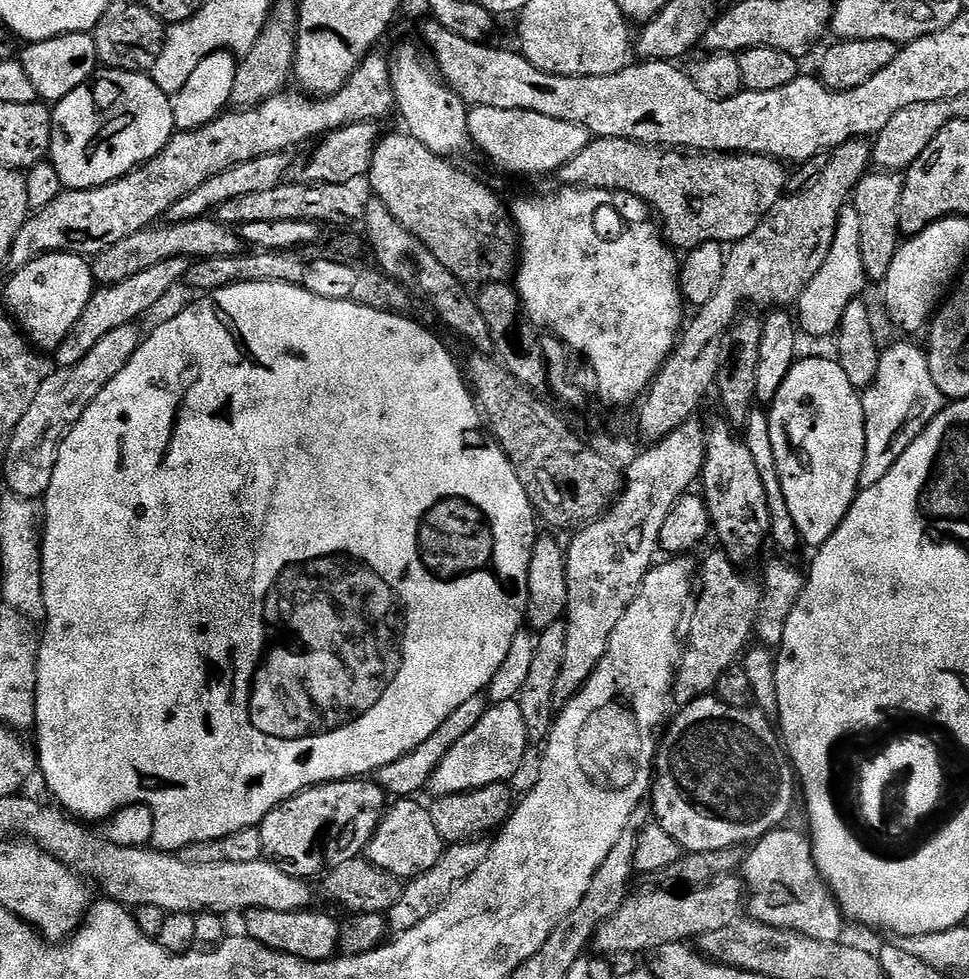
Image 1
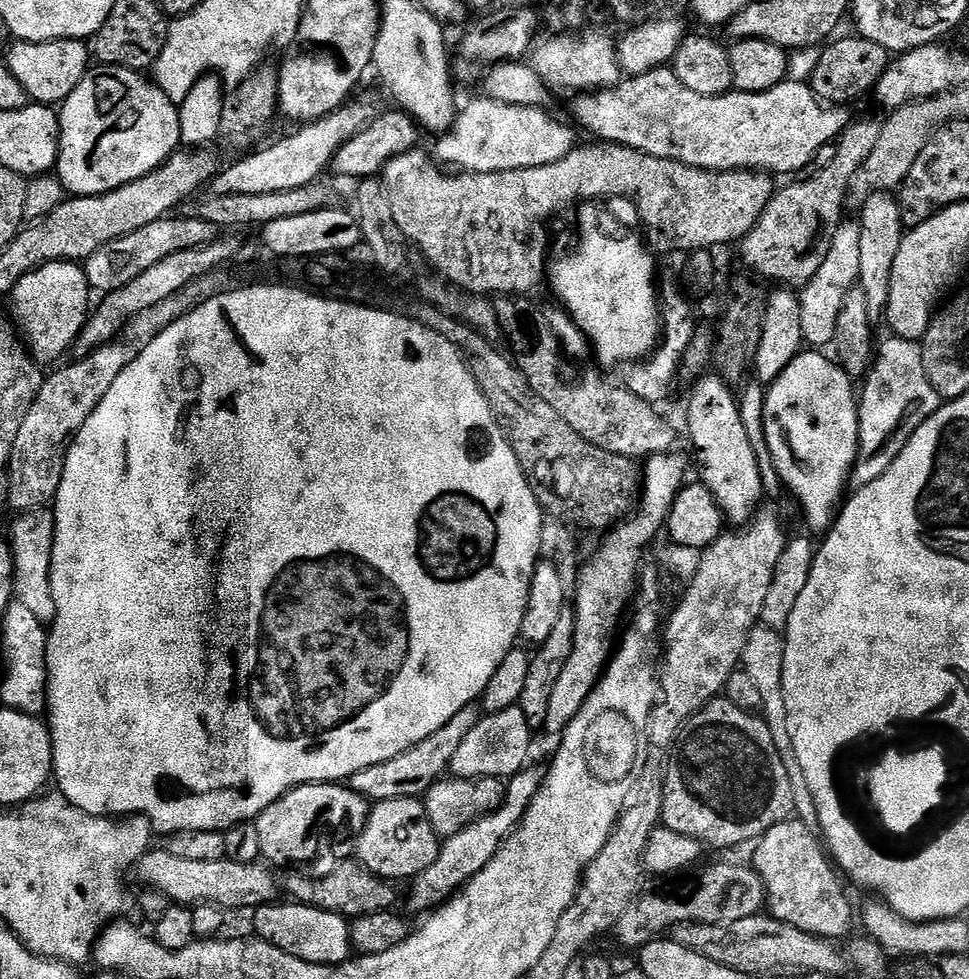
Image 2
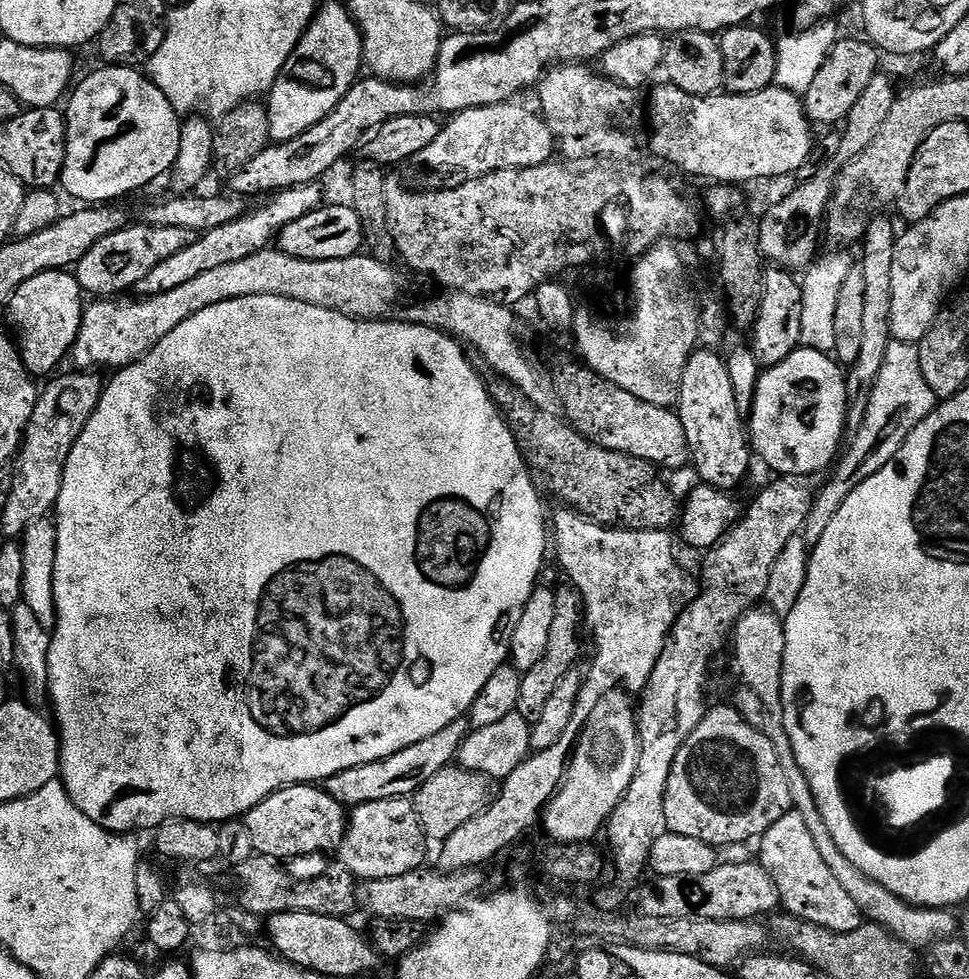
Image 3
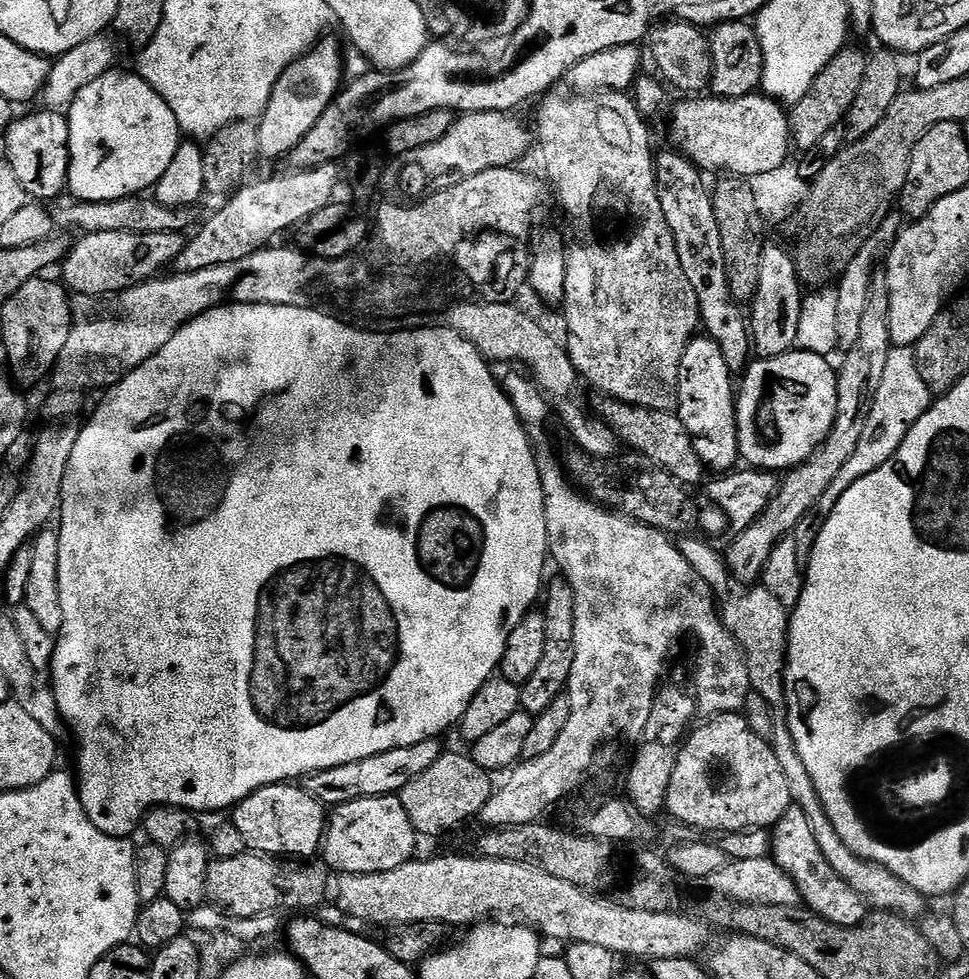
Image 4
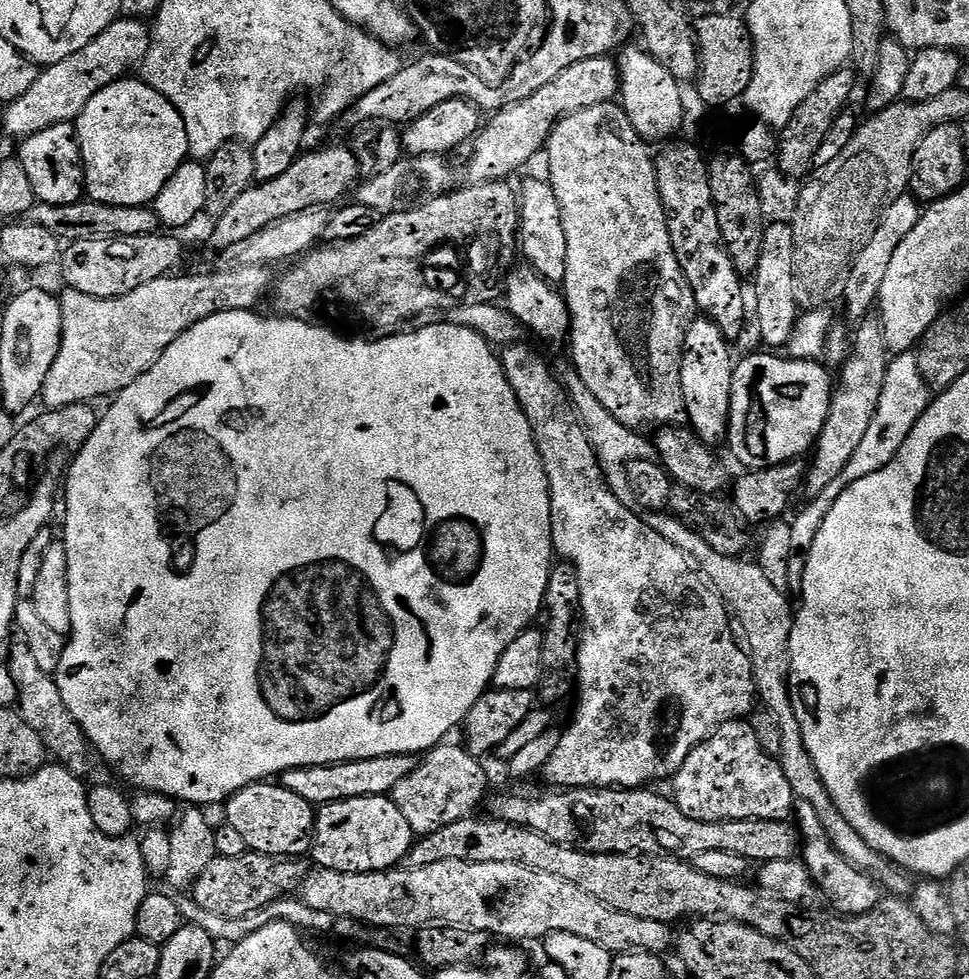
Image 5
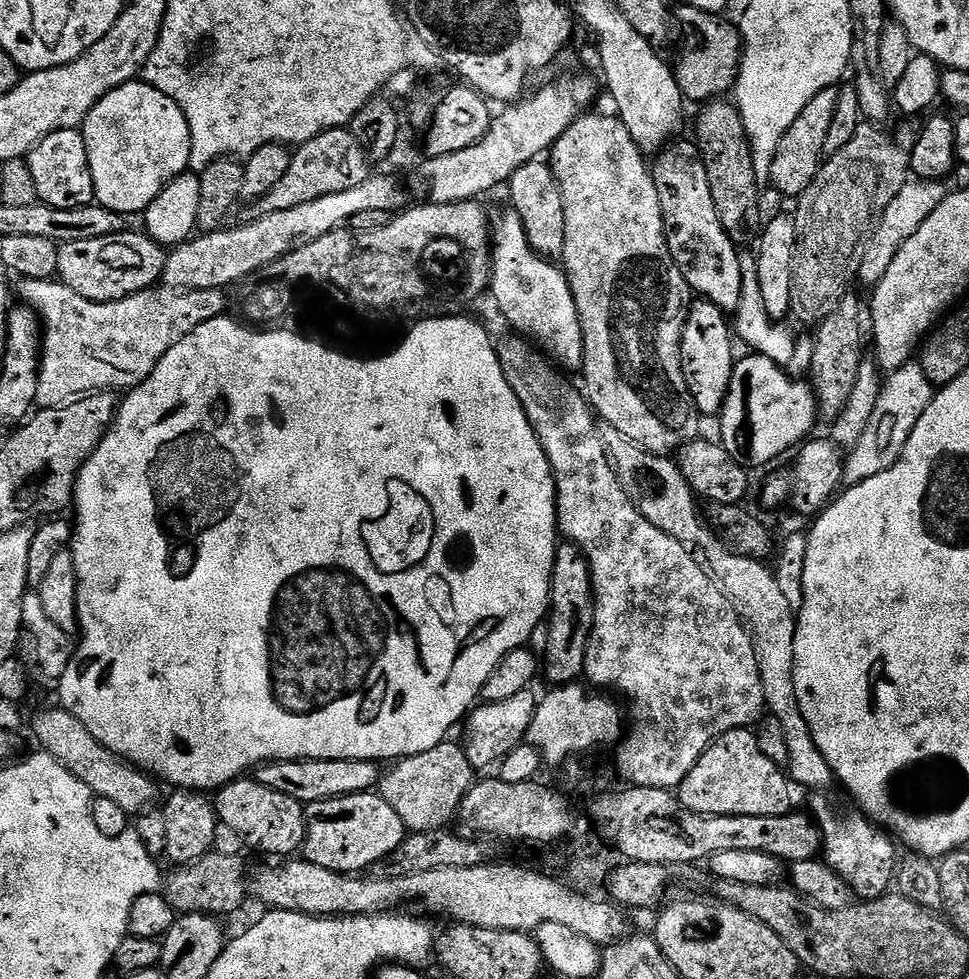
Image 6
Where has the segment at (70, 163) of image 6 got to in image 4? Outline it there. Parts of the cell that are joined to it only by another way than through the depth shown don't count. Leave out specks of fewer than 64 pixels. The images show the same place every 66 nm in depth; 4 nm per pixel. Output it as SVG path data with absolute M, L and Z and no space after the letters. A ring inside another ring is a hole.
M39 110L33 116L13 119L8 131L3 133L8 164L14 170L22 190L33 201L49 202L65 195L68 186L68 163L70 162L70 130L68 118L60 110Z

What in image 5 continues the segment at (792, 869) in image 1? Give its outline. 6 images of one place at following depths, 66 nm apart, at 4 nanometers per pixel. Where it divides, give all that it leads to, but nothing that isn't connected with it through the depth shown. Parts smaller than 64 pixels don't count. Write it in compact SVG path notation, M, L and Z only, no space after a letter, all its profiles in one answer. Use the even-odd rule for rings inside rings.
M796 800L794 820L798 825L799 839L802 841L804 864L815 878L817 889L823 895L825 892L832 899L831 907L842 916L857 916L874 910L874 906L878 906L882 899L879 880L875 875L869 874L865 869L857 868L855 864L851 864L846 859L844 853L830 838L830 834L826 834L826 826L822 826L822 818L818 818L818 810L814 810L814 806L810 806L810 802Z

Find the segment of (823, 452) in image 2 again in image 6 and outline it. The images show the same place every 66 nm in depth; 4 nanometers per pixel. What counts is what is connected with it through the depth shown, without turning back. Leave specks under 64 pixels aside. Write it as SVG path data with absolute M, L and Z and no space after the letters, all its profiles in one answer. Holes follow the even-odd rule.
M759 354L747 355L735 361L728 397L718 423L719 439L724 449L751 466L768 464L792 447L795 449L803 445L813 435L812 427L818 421L818 396L807 379L796 378L792 381L793 377L770 358Z

